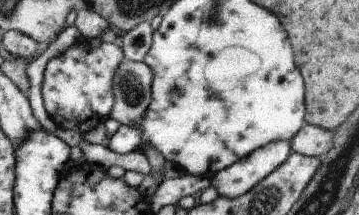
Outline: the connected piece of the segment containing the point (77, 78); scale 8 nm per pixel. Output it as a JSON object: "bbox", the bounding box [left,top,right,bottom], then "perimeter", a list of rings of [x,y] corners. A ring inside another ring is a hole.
{"bbox":[41,39,122,131],"perimeter":[[[86,39],[73,42],[67,49],[49,58],[42,71],[41,95],[45,111],[49,117],[60,127],[72,127],[83,131],[98,123],[104,123],[110,115],[114,104],[112,85],[116,75],[117,66],[122,60],[122,51],[115,44],[100,43],[97,47],[90,48],[85,44]]]}

